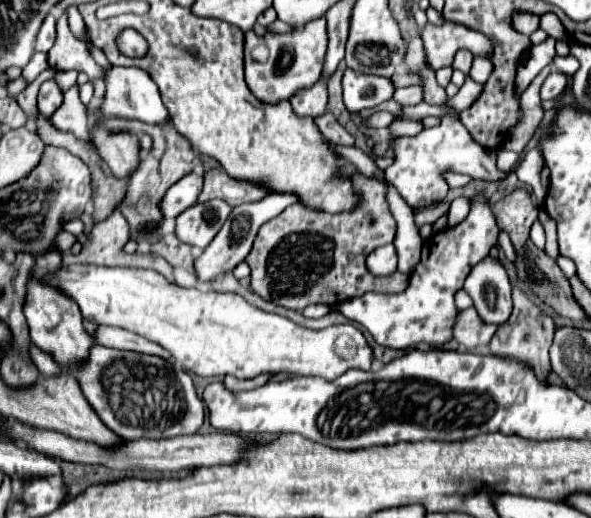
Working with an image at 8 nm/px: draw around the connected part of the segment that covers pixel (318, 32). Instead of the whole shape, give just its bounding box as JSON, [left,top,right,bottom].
[245,18,327,104]

